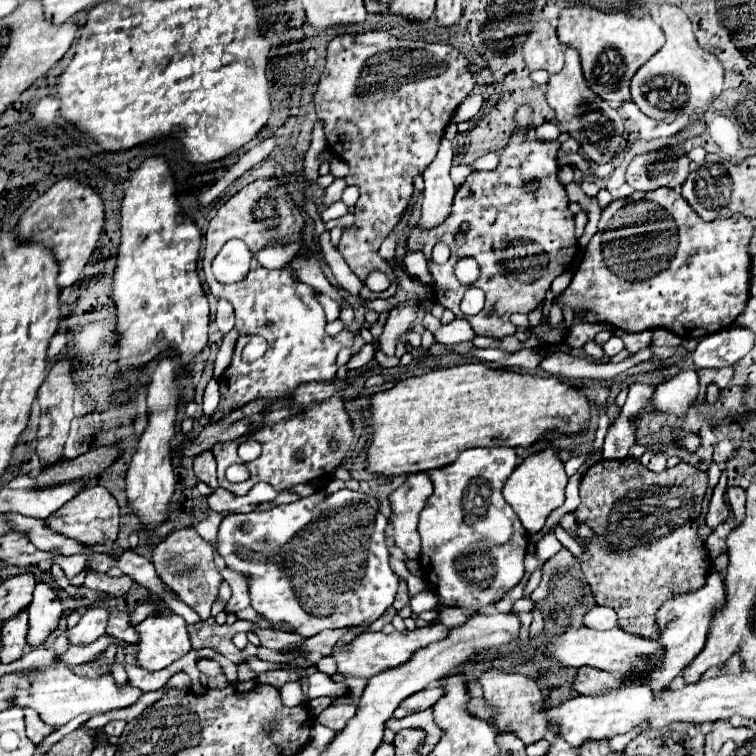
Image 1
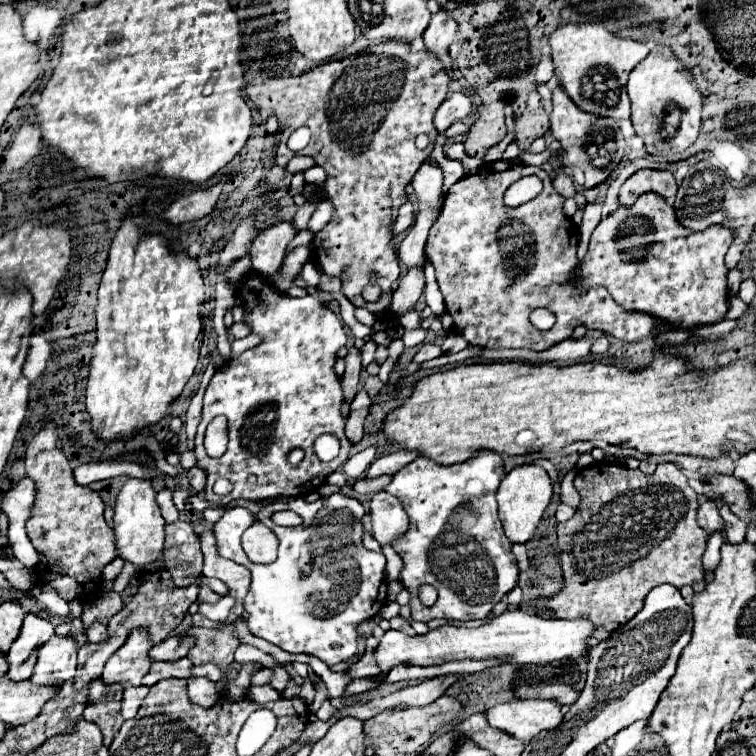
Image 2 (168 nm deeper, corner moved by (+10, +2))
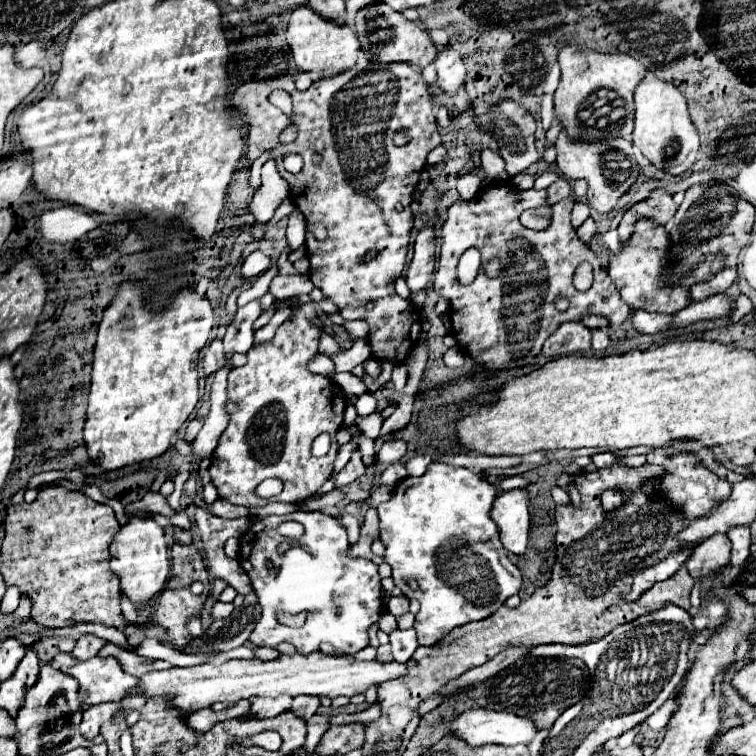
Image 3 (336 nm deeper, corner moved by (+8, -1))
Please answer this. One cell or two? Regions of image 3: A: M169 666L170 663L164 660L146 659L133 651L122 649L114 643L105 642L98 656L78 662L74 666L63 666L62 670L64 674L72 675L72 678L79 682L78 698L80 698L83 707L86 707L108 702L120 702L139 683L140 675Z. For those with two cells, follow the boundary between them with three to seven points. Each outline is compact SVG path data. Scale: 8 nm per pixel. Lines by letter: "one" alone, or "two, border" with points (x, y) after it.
A: two, border (98, 656), (112, 655), (125, 671), (139, 677)

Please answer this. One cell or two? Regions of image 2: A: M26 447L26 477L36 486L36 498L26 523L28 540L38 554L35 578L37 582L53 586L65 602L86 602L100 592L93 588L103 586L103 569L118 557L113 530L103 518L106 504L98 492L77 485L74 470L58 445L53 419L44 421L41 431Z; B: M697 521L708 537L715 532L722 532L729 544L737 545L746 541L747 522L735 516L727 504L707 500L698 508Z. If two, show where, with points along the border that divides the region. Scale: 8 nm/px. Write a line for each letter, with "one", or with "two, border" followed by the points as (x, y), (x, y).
A: one
B: two, border (718, 503), (717, 510), (724, 524), (723, 533)

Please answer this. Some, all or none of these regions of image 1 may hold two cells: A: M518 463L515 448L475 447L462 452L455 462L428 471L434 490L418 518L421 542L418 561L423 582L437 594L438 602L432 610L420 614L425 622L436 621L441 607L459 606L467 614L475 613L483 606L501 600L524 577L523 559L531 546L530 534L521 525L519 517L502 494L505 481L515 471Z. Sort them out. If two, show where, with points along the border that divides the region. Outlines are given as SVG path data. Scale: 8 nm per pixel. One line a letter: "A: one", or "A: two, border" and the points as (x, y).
A: one

